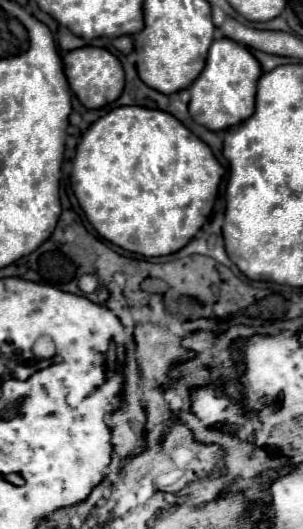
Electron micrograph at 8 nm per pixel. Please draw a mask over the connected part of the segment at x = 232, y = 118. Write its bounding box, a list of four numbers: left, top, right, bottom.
[188,39,260,131]

